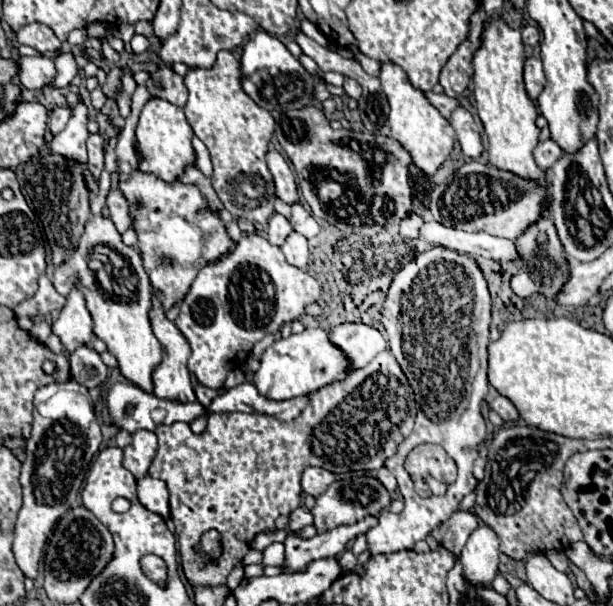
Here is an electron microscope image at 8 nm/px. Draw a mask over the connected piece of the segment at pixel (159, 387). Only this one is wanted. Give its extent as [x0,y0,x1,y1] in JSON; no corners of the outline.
[150,298,196,402]

